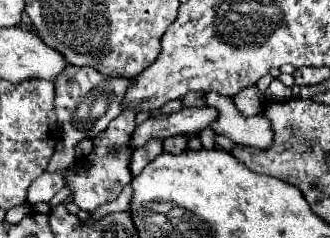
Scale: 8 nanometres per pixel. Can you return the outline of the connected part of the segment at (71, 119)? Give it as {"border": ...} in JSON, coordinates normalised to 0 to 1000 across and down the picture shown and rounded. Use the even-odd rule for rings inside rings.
{"border":[[[209,273],[191,298],[191,324],[167,340],[167,466],[179,517],[179,609],[148,676],[142,727],[185,727],[215,702],[215,660],[227,660],[227,609],[258,576],[288,576],[312,542],[324,542],[330,508],[348,500],[373,466],[373,416],[385,374],[409,349],[409,332],[385,324],[318,324],[288,282],[221,282]]]}

